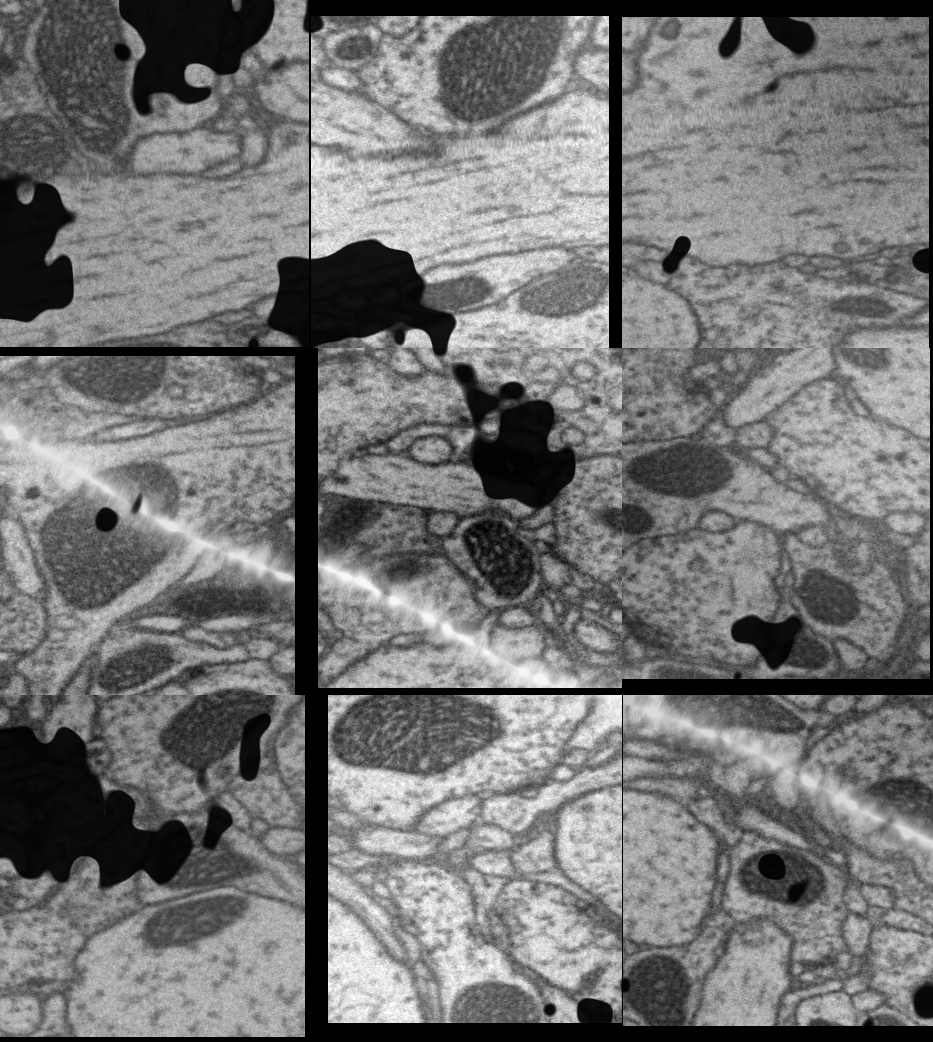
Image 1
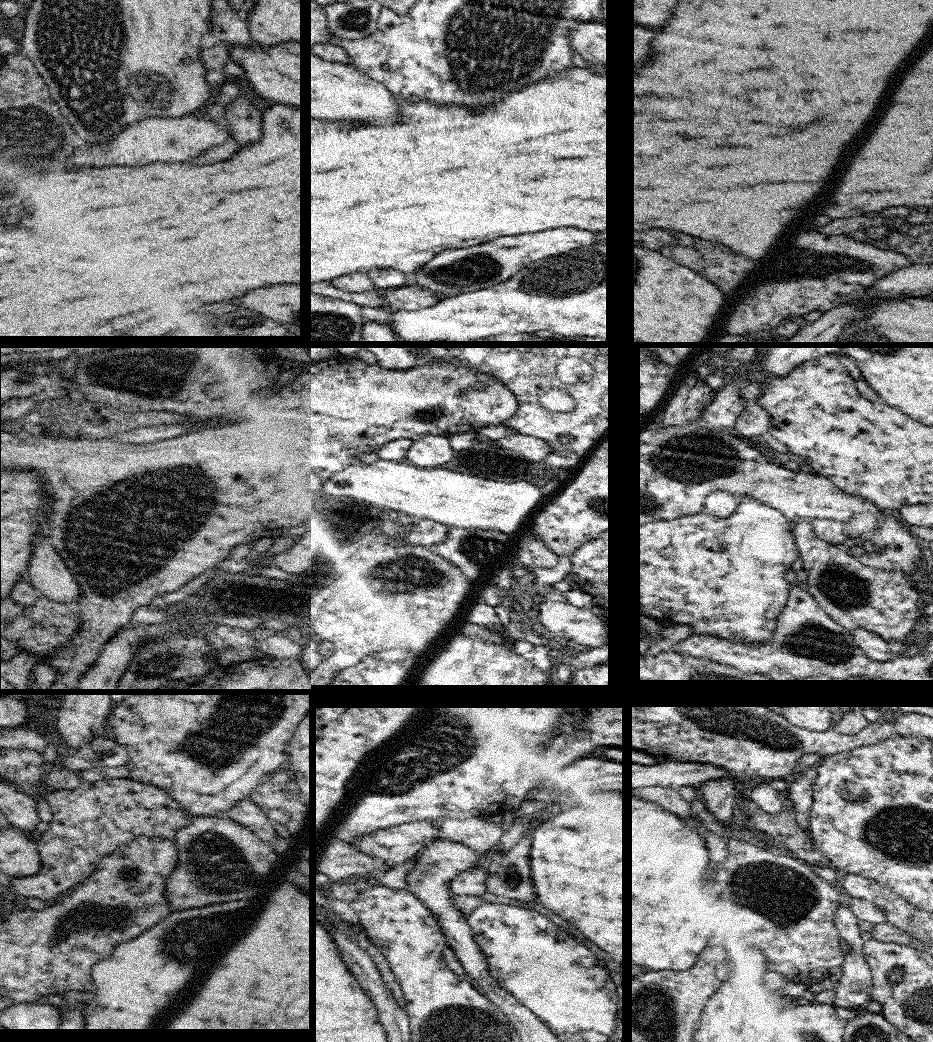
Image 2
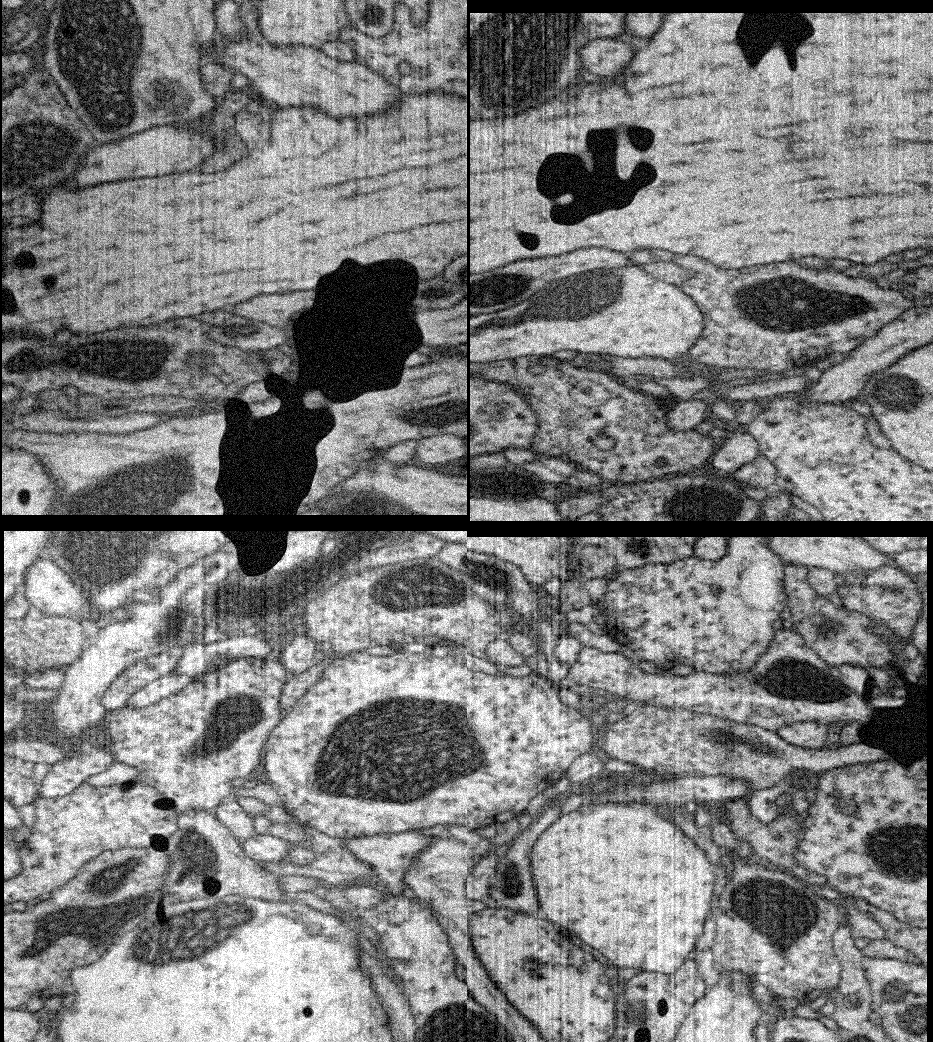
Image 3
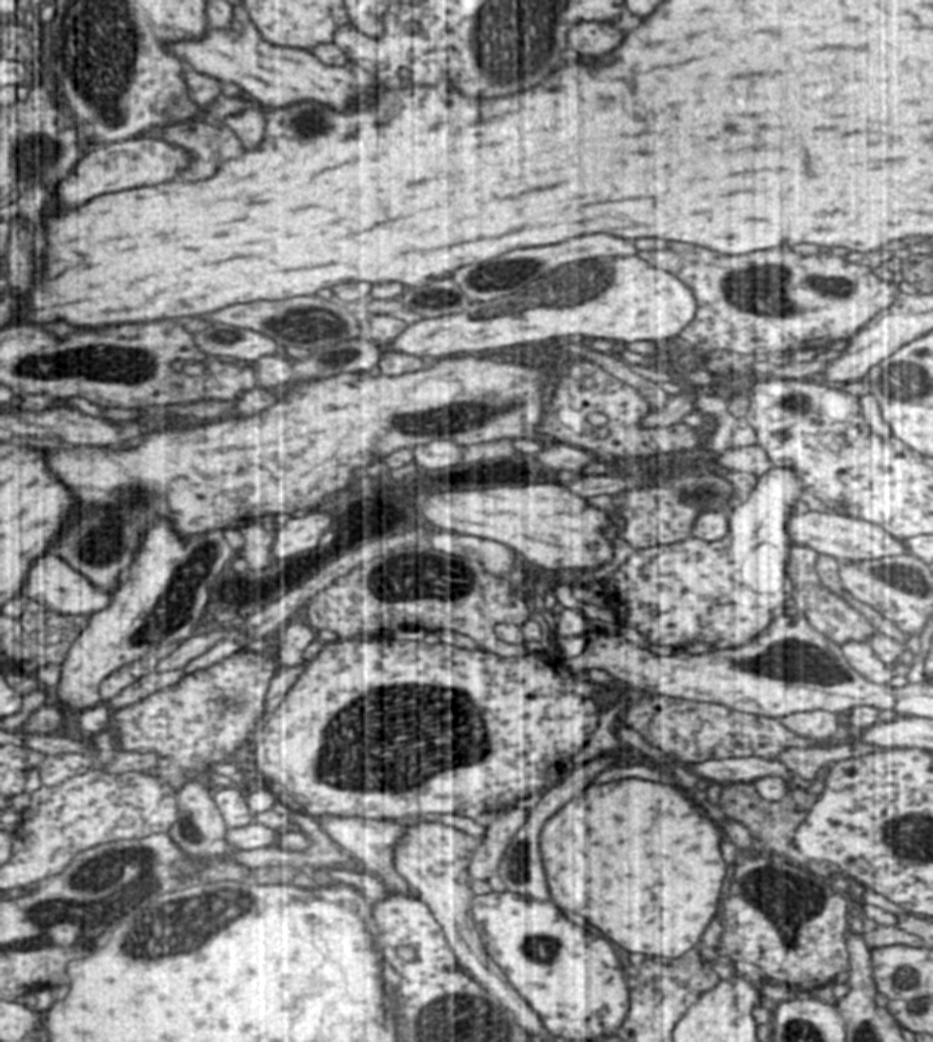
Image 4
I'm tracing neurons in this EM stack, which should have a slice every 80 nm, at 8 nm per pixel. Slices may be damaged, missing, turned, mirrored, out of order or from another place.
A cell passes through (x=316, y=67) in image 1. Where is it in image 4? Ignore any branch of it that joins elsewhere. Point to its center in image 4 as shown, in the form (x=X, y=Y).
(x=295, y=12)

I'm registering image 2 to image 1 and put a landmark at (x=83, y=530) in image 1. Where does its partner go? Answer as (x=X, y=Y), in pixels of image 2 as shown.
(x=104, y=523)

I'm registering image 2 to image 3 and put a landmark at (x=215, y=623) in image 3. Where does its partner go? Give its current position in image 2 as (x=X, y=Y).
(x=229, y=622)

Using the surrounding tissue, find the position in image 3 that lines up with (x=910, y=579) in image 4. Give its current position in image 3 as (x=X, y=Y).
(x=903, y=594)

